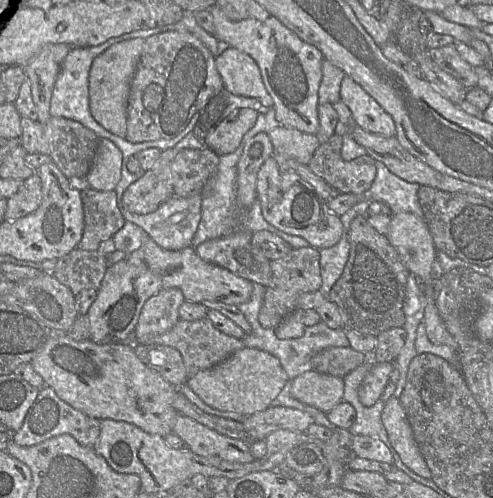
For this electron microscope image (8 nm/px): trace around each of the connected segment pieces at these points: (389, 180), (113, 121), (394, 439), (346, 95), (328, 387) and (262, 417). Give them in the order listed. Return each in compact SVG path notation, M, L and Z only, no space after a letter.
M376 161L375 167L376 177L366 197L386 203L390 207L391 214L409 212L423 218L423 211L418 200L418 190L421 185L399 178L382 162Z
M132 39L112 46L92 63L89 73L89 107L94 119L121 138L127 132L127 107L131 81L144 49L144 39Z
M392 396L385 402L381 421L402 463L415 474L431 479L431 471L415 441L411 425L399 398Z
M350 76L341 82L340 100L349 108L363 130L386 137L396 136L393 118Z
M307 371L292 380L291 395L300 402L328 413L343 401L343 378Z
M268 407L263 411L246 416L242 424L252 441L265 440L277 430L306 432L309 425L314 423L313 417L299 409L289 407Z

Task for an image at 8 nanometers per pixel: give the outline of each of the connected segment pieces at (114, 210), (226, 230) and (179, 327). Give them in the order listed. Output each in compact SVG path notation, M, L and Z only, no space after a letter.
M89 187L81 192L84 229L77 247L82 250L98 250L102 241L112 238L126 220L118 204L115 190L99 191Z
M273 107L266 114L259 114L256 124L253 128L245 133L238 148L226 155L219 156L219 164L215 174L207 181L205 187L202 190L202 208L201 208L201 220L198 225L198 229L192 240L192 247L195 248L203 242L215 238L220 238L233 233L237 228L249 230L251 232L257 232L260 230L269 231L276 234L284 241L286 241L293 249L303 248L310 246L309 243L302 237L287 234L270 223L268 223L263 215L260 205L260 201L256 199L251 207L245 212L245 214L239 213L237 209L237 164L243 153L246 143L255 137L260 132L269 133L273 129L277 128L280 123L276 120L275 110Z
M207 316L195 321L185 321L180 319L170 330L155 336L152 339L152 344L145 345L154 344L172 347L181 353L186 368L187 379L192 378L201 370L210 369L216 366L217 364L226 360L236 351L245 347L241 339L235 338L230 335L226 335L225 333L222 333L221 331L216 329Z

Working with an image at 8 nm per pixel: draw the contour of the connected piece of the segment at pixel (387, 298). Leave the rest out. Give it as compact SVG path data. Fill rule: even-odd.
M356 216L350 223L350 252L343 272L332 286L327 299L335 303L344 317L344 328L357 333L378 336L391 328L403 327L403 304L410 271L400 252L367 222L366 216Z

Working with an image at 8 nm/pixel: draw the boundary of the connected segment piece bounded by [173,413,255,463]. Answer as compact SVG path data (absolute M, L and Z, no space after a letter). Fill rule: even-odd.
M180 413L173 422L173 433L186 442L193 453L200 456L217 456L238 463L255 460L248 443L222 435Z

